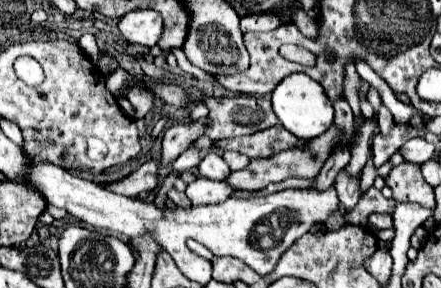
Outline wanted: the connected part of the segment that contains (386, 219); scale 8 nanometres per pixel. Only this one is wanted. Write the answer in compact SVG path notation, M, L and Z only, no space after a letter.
M372 213L368 219L369 222L380 230L392 228L393 227L392 217L387 214L381 214L381 215L380 214L381 213Z

